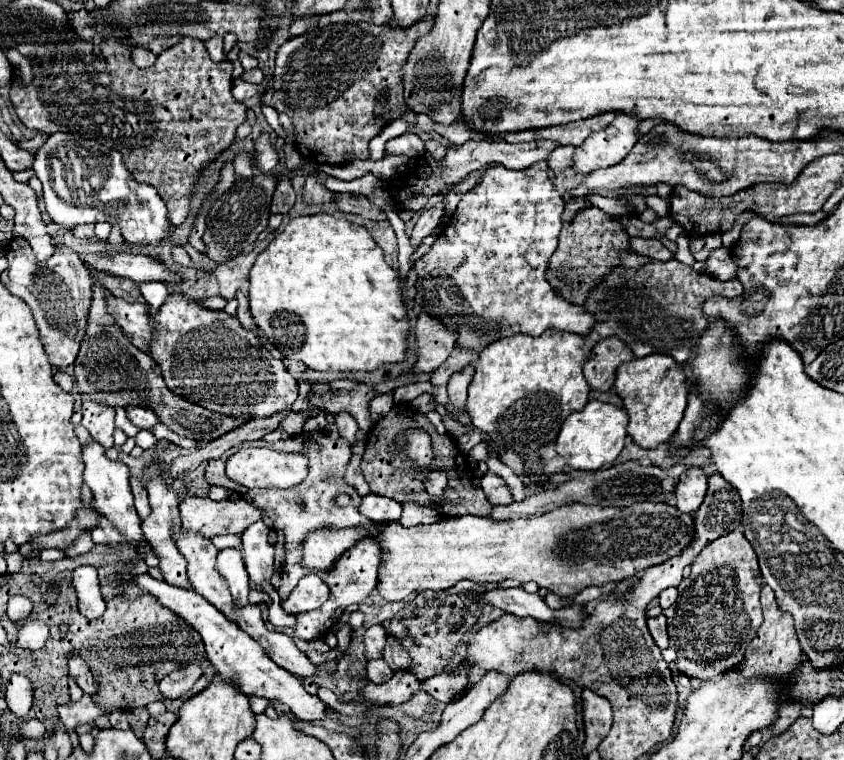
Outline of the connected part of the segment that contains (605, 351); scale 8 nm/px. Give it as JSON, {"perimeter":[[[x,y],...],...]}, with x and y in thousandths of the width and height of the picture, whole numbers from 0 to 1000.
{"perimeter":[[[720,443],[701,459],[699,475],[692,480],[692,496],[701,512],[723,514],[727,509],[730,486],[749,472],[751,464],[742,457],[742,451],[737,451],[737,446]]]}

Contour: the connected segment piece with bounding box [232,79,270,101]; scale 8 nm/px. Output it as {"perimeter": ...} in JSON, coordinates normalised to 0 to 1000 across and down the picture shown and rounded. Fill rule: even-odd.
{"perimeter":[[[280,104],[277,107],[277,112],[275,112],[275,125],[277,125],[277,130],[282,130],[282,133],[289,133],[291,128],[299,128],[299,125],[303,125],[308,117],[320,117],[320,112],[299,112],[299,109],[291,109],[291,107],[287,107],[287,104]]]}

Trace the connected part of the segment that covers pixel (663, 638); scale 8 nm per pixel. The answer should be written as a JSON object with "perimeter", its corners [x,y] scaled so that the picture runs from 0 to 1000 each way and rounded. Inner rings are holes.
{"perimeter":[[[787,809],[768,814],[768,830],[782,854],[791,851],[791,833],[789,833],[789,812]]]}

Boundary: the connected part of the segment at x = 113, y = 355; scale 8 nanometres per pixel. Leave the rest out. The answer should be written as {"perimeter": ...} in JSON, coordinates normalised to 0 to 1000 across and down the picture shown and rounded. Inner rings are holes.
{"perimeter":[[[121,375],[109,378],[109,404],[104,417],[104,433],[97,446],[97,457],[92,464],[92,472],[88,478],[88,493],[90,507],[97,520],[111,522],[111,528],[130,533],[130,536],[149,536],[149,533],[171,533],[180,538],[187,551],[201,562],[206,570],[218,572],[230,580],[254,580],[270,567],[289,559],[294,551],[277,551],[270,546],[258,546],[254,541],[246,541],[237,533],[230,533],[211,520],[206,520],[197,507],[192,493],[185,491],[185,478],[180,470],[171,462],[164,462],[145,438],[140,428],[135,428],[133,417],[126,407],[123,386],[126,380]]]}

